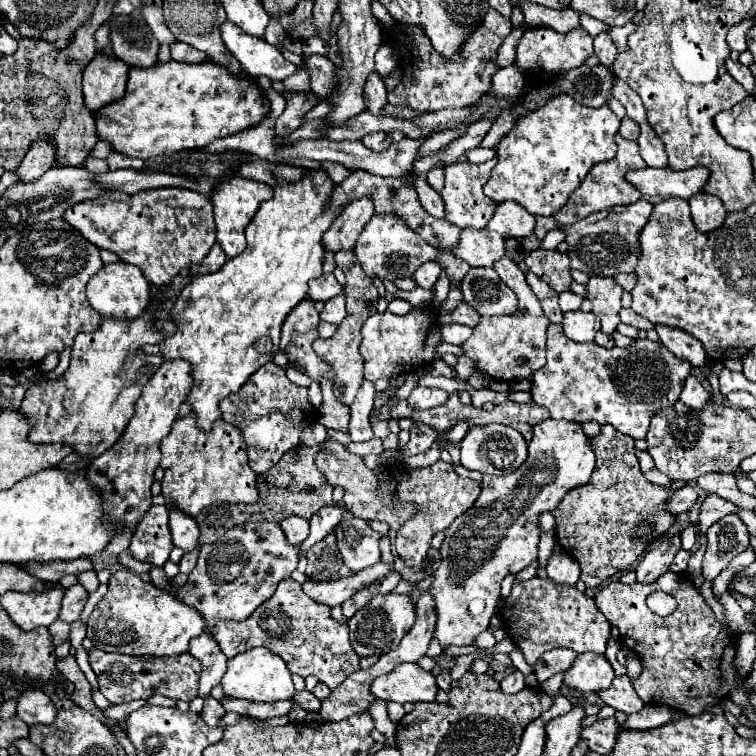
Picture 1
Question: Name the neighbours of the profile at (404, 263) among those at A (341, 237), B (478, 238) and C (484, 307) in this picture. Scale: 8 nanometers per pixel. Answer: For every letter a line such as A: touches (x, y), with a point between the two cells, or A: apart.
A: touches (362, 230)
B: touches (460, 258)
C: touches (466, 274)

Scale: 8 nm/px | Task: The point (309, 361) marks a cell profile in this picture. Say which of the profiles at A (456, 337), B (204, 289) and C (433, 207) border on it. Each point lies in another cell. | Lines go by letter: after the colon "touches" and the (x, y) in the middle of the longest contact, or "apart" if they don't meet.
A: apart
B: touches (284, 321)
C: apart

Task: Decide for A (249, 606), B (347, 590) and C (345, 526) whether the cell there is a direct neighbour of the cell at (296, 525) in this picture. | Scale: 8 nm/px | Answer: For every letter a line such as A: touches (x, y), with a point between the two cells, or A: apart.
A: touches (287, 538)
B: apart
C: apart

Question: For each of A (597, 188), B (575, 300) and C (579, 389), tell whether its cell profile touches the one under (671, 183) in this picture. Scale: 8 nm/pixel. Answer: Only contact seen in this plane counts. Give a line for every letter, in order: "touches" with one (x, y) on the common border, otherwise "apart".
A: touches (633, 184)
B: apart
C: apart

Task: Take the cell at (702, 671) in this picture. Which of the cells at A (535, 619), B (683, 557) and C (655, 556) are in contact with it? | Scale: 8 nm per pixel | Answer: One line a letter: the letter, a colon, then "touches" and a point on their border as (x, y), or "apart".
A: touches (601, 612)
B: touches (677, 572)
C: touches (654, 581)

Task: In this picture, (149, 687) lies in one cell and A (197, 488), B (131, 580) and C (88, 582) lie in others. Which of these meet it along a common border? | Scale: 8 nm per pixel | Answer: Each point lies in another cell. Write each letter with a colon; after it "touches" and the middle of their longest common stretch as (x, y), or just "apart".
A: apart
B: touches (139, 655)
C: apart

